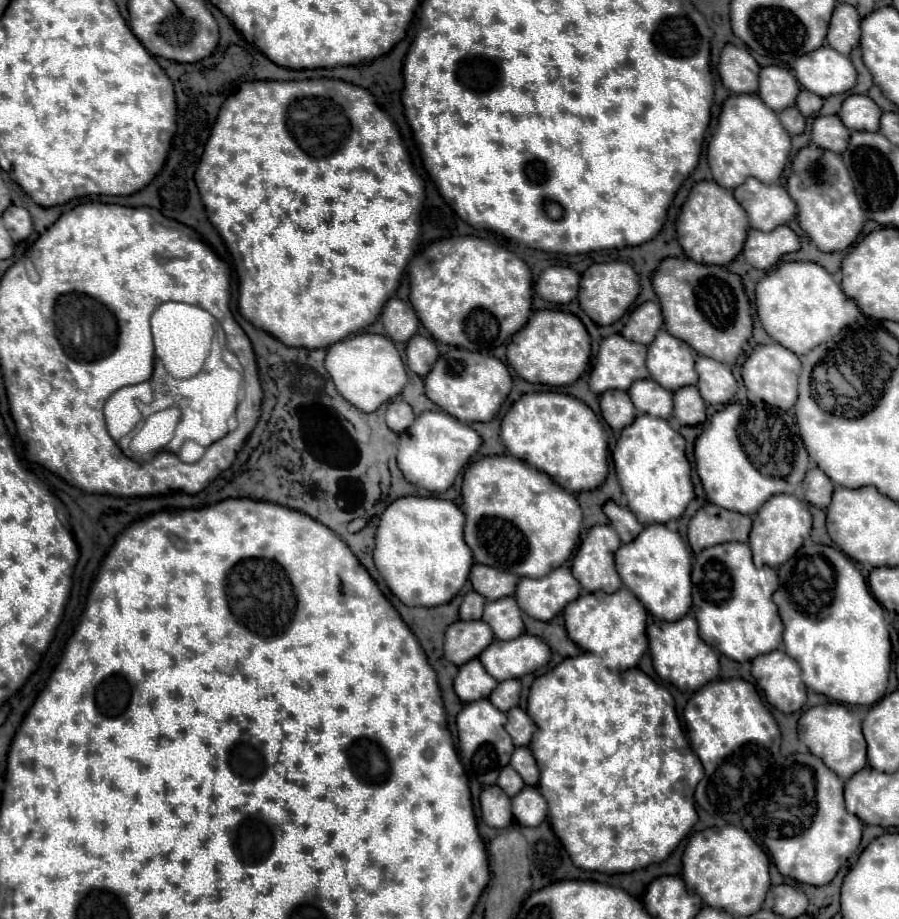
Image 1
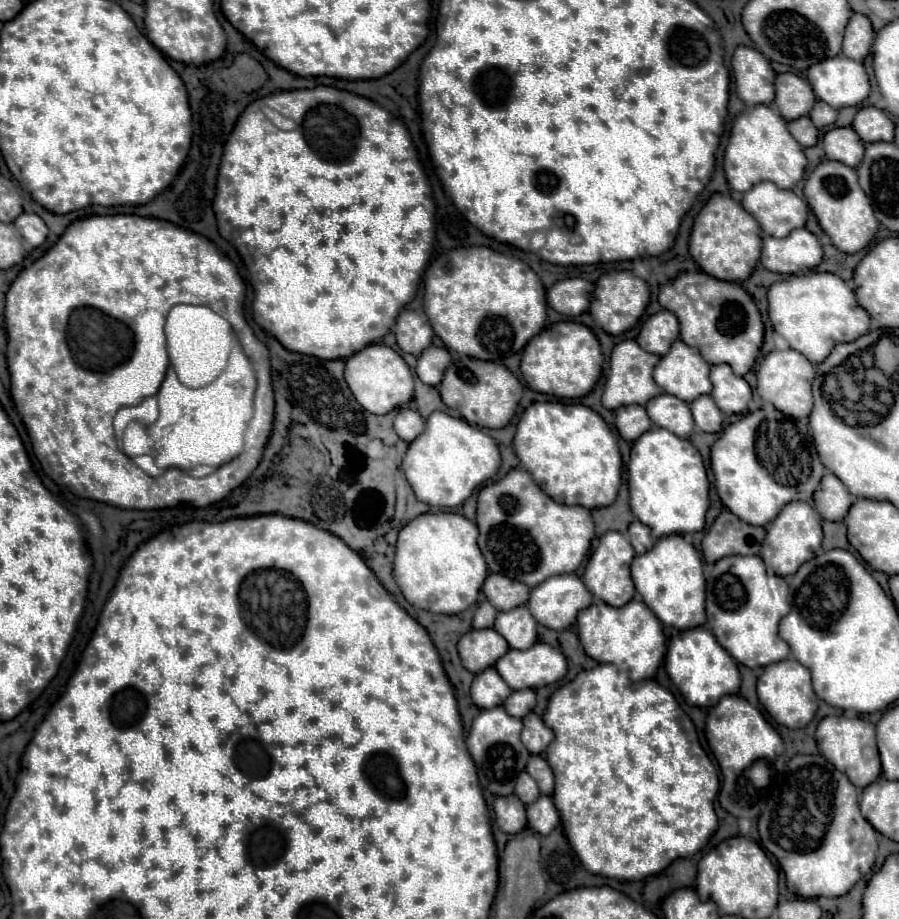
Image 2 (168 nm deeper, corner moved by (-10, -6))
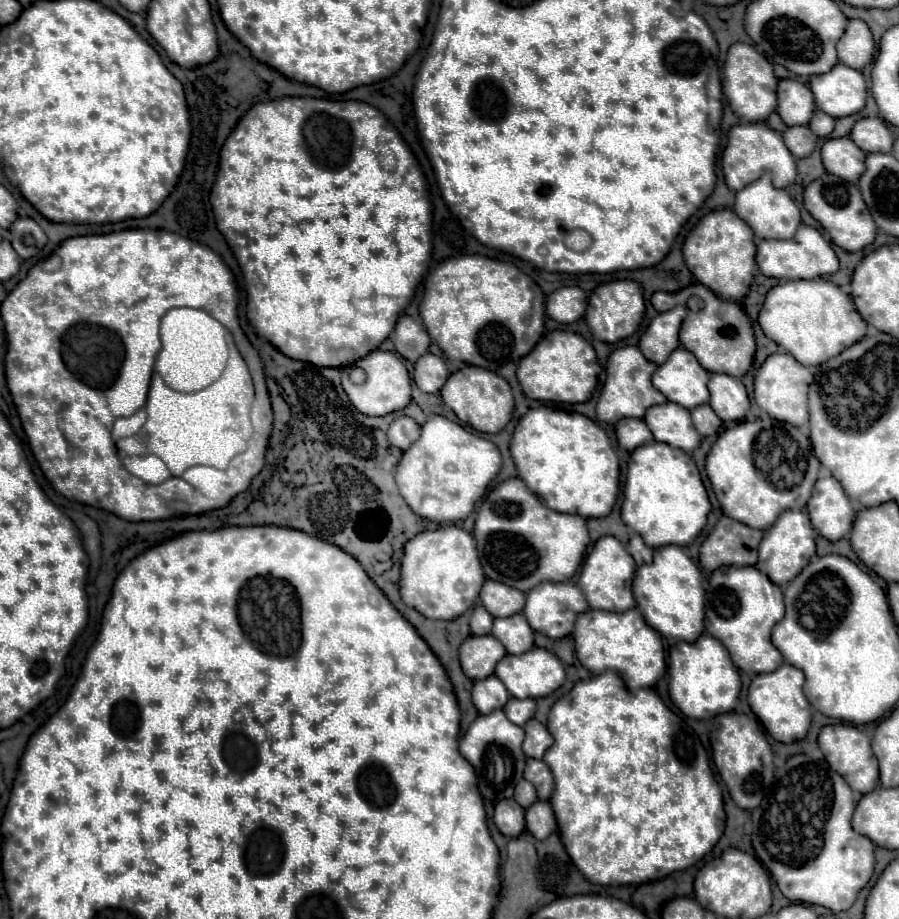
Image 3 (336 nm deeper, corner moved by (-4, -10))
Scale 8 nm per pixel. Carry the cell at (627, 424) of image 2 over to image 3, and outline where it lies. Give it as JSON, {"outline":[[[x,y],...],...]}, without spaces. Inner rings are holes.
{"outline":[[[630,417],[616,423],[616,437],[618,437],[618,445],[626,451],[634,451],[636,447],[654,439],[650,429],[646,427],[646,423],[642,419],[636,421]]]}

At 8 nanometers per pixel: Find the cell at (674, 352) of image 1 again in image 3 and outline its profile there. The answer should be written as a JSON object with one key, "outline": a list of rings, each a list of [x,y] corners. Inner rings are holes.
{"outline":[[[678,347],[672,357],[656,369],[652,375],[652,385],[668,401],[694,409],[710,399],[708,379],[710,373],[696,361],[696,357],[688,349]]]}

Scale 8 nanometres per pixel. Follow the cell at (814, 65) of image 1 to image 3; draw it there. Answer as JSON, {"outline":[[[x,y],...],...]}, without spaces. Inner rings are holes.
{"outline":[[[836,63],[828,73],[808,79],[816,107],[830,117],[848,117],[866,105],[866,81],[860,71]]]}

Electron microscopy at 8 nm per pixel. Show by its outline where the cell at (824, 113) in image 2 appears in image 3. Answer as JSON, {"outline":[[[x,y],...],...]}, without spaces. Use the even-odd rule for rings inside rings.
{"outline":[[[816,109],[816,113],[812,115],[812,121],[810,121],[810,129],[818,135],[818,137],[828,137],[832,131],[834,131],[834,117],[826,115],[824,111]]]}

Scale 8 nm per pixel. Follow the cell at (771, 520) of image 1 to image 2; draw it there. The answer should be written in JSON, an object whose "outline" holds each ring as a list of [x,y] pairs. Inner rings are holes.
{"outline":[[[792,501],[786,505],[774,521],[766,525],[766,537],[762,541],[762,559],[766,563],[768,573],[788,577],[798,571],[798,567],[810,557],[814,557],[814,551],[822,545],[822,517],[806,503],[806,501]]]}

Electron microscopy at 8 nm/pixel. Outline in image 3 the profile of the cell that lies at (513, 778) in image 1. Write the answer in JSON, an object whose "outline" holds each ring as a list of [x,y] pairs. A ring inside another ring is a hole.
{"outline":[[[520,779],[518,785],[516,785],[516,791],[514,791],[514,799],[516,803],[520,803],[524,809],[528,809],[532,803],[536,803],[536,789],[532,783],[528,783],[526,779]]]}

